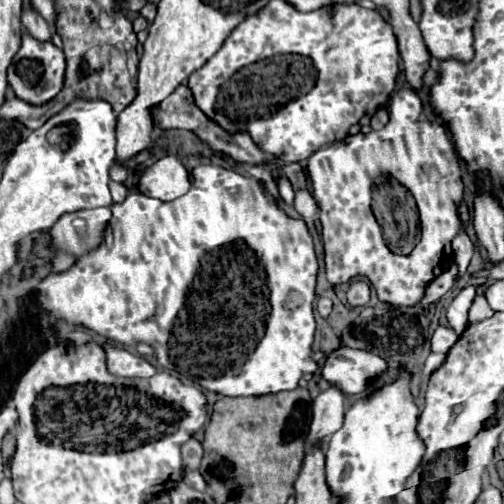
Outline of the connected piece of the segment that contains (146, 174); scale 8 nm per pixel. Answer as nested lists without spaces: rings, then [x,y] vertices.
[[[166,156],[144,168],[144,172],[140,174],[138,190],[144,196],[164,202],[176,200],[190,190],[190,176],[178,158]]]

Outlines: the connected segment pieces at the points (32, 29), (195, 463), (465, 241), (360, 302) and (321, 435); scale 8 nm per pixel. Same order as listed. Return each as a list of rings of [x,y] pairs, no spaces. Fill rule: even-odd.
[[[26,8],[22,12],[22,26],[28,30],[28,34],[32,34],[40,42],[50,40],[50,36],[52,36],[46,20],[36,10],[32,10],[32,8]]]
[[[190,438],[182,446],[182,466],[186,470],[196,470],[200,466],[200,460],[202,460],[202,446],[196,438]]]
[[[462,230],[454,240],[452,240],[452,250],[454,250],[454,260],[460,266],[460,274],[466,272],[472,256],[474,256],[474,244],[468,236],[466,230]]]
[[[352,282],[348,290],[348,304],[350,306],[366,306],[370,300],[370,288],[366,282]]]
[[[330,386],[312,404],[312,422],[308,436],[304,438],[306,446],[316,442],[326,442],[336,430],[340,430],[344,420],[344,396],[336,386]]]

